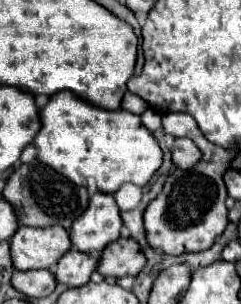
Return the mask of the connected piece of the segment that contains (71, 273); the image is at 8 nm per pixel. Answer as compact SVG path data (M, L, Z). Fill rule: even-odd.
M71 248L59 258L55 266L55 280L65 284L67 288L79 288L89 282L95 268L97 268L95 256Z

